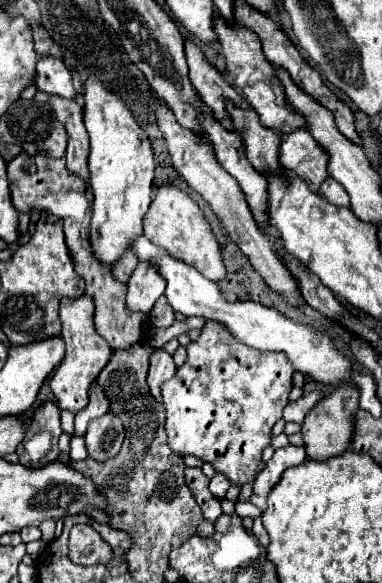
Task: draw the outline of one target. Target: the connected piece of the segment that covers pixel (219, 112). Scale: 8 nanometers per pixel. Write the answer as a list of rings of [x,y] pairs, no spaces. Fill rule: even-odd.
[[[186,39],[184,41],[184,51],[186,51],[186,59],[188,59],[188,69],[190,69],[188,77],[190,77],[192,87],[196,89],[200,99],[212,109],[212,113],[218,117],[218,121],[226,129],[234,131],[232,121],[226,113],[224,101],[230,99],[230,101],[240,105],[240,101],[242,101],[240,93],[236,93],[236,89],[224,81],[222,73],[206,61],[202,49],[194,41]]]

